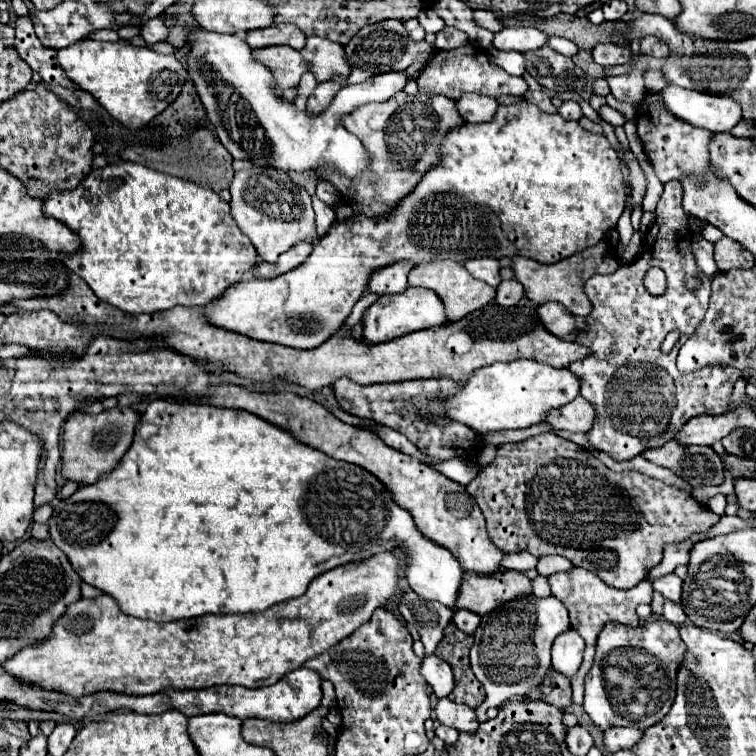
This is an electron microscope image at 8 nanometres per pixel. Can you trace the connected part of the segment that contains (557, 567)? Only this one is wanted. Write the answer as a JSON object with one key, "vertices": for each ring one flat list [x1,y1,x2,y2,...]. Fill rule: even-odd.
{"vertices":[[543,556,537,562,537,572,541,576,551,576,553,572,561,572,561,570,569,570,573,564,563,558,563,556]]}

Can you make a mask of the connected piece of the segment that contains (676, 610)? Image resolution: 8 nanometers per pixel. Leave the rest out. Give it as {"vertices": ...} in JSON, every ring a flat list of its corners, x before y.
{"vertices":[[667,600,667,602,665,602,663,618,665,618,667,622,671,622,671,624,677,624,677,626,681,626,681,624,685,624,685,622,687,622,687,616,685,616,683,608,681,608,679,604,671,602,671,600]]}

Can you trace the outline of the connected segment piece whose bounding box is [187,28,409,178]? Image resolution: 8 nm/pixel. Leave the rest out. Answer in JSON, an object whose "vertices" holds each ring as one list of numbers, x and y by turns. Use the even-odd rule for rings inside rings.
{"vertices":[[197,28,189,36,189,46,189,76,199,90,199,98,221,144,231,156,285,172,313,170,319,178,323,178,323,172,319,170,323,166,349,178,361,176,369,170,369,154,365,152,365,146,341,126,339,116,367,102,385,102,409,82,405,72,385,72,361,84,343,86,323,114,309,118,307,112,299,112,293,102,281,100,279,90,271,82,269,70,253,60,253,50,245,40,233,34,217,34]]}

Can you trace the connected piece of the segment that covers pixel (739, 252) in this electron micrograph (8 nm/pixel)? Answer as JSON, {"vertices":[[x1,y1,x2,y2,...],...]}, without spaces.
{"vertices":[[723,236,715,244,715,260,721,272,727,272,731,268,751,268,755,264,753,254,735,240,729,240,727,236]]}

